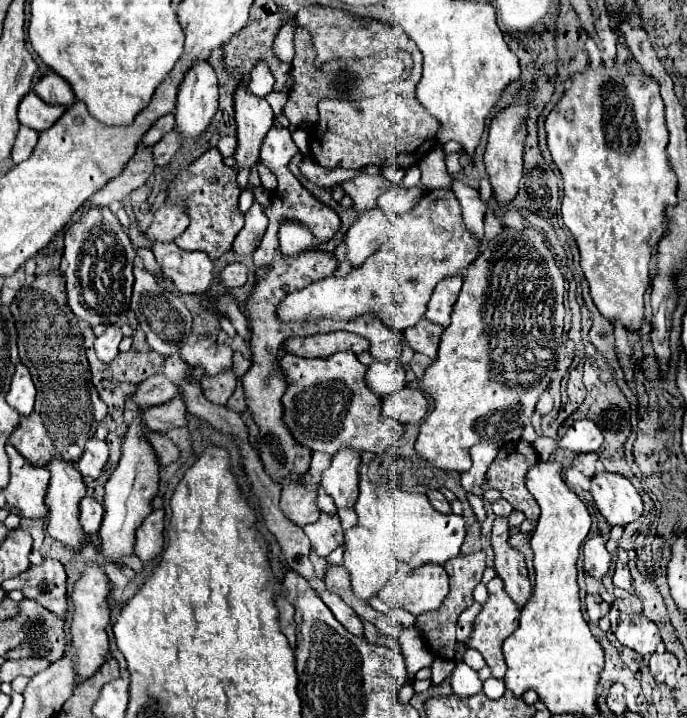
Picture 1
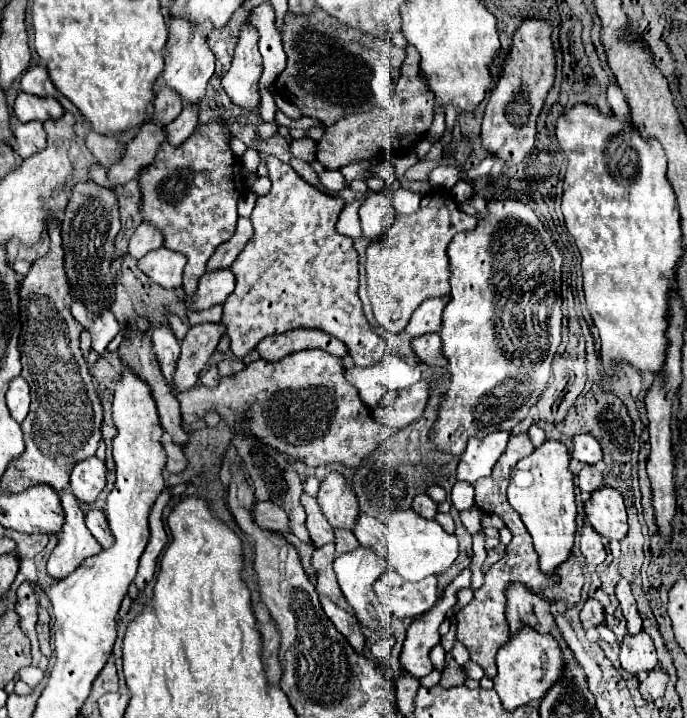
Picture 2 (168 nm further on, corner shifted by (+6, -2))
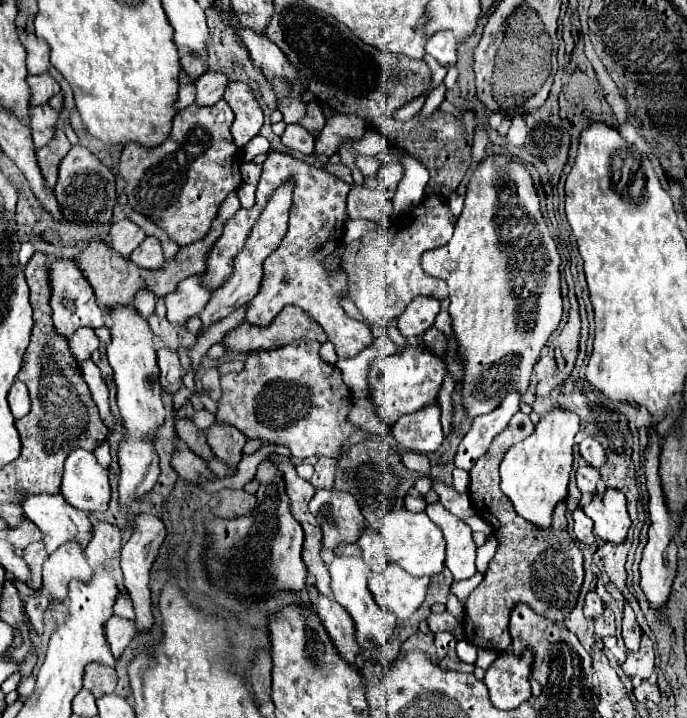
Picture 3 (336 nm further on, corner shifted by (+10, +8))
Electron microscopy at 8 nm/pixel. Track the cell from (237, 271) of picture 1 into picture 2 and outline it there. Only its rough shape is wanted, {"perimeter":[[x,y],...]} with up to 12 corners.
{"perimeter":[[206,272],[186,310],[206,310],[234,290],[234,274]]}

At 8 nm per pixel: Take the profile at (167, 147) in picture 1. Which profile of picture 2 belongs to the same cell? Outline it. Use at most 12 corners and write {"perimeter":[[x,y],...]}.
{"perimeter":[[186,104],[166,128],[170,144],[182,144],[198,126],[198,104]]}

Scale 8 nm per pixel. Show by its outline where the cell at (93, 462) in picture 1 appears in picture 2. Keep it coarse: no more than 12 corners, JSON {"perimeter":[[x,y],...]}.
{"perimeter":[[92,456],[74,466],[70,492],[92,504],[106,488],[106,466]]}

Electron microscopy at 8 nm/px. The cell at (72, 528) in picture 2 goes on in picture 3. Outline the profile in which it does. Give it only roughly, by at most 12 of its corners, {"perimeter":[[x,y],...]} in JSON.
{"perimeter":[[70,540],[42,568],[42,588],[64,600],[72,578],[90,574],[84,548]]}

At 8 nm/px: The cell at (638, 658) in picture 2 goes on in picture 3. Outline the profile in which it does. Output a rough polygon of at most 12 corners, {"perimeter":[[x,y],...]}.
{"perimeter":[[644,634],[640,650],[626,652],[624,674],[648,680],[654,670],[652,640]]}

